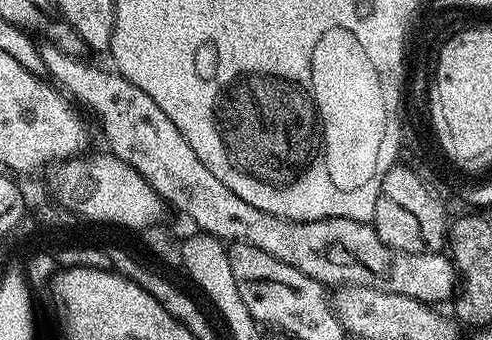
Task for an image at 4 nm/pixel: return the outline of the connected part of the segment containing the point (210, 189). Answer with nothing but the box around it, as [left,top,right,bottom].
[39,41,458,304]

